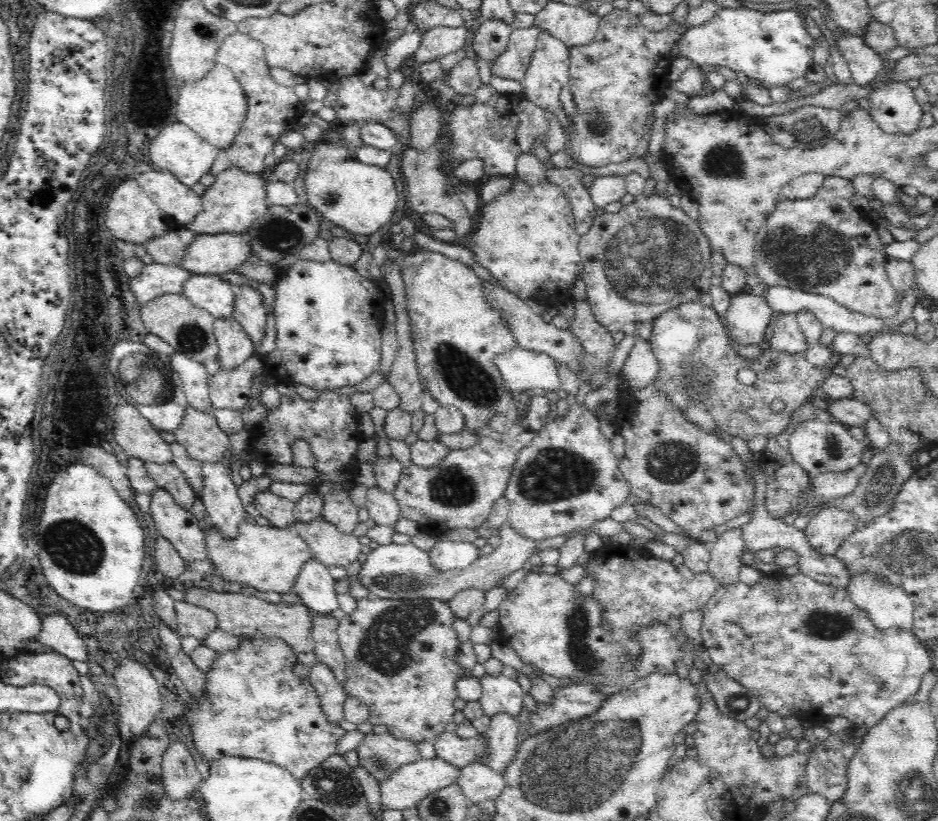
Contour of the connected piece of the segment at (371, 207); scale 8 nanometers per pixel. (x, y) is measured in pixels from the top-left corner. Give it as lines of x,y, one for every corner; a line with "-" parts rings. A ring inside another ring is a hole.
322,140
308,146
304,152
309,159
306,193
316,212
353,235
370,235
390,225
398,204
398,192
387,168
340,156
338,147
326,145

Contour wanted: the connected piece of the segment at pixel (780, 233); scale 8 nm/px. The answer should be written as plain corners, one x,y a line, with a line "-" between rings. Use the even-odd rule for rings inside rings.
826,177
824,184
812,198
782,198
768,216
766,224
756,233
754,270
760,276
761,282
768,286
788,286
802,292
829,296
852,312
889,319
896,316
901,300
896,288
888,281
888,256
878,235
876,216
873,213
863,213
852,206
852,196
856,193
851,180

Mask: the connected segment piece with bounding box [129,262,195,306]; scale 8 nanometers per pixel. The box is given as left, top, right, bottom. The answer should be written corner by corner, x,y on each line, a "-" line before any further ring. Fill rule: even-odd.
155,262
144,265
142,272
131,278
129,287
139,306
165,294
183,294
183,284
195,274
182,266
166,266

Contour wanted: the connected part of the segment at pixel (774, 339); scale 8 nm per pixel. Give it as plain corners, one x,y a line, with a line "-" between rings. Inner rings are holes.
778,313
772,337
769,340
770,349
798,355
798,352
808,350
806,335
797,321
797,313

